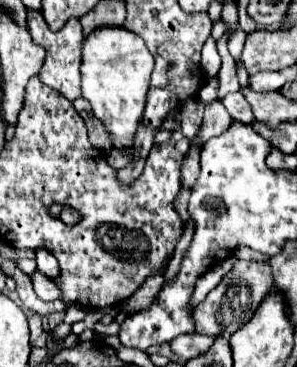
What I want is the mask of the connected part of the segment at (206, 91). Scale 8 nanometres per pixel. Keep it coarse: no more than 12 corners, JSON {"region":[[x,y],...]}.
{"region":[[212,79],[200,89],[198,97],[204,105],[216,99],[218,79]]}

